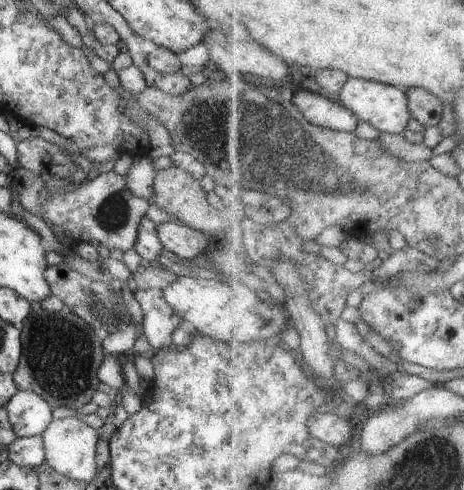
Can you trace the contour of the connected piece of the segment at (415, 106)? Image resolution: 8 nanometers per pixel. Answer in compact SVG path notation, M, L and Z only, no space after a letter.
M424 87L409 88L406 92L410 99L413 118L424 128L434 128L443 121L446 103L443 98Z

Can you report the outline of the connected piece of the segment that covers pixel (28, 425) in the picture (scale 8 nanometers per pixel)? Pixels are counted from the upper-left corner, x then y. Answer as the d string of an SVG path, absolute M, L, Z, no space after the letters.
M19 390L4 407L17 437L41 435L53 419L54 408L34 391Z

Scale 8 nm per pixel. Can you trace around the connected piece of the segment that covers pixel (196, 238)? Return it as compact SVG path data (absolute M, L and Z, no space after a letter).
M176 220L157 225L156 232L163 248L174 252L182 260L190 260L205 252L212 241L203 232L182 223L177 224Z

